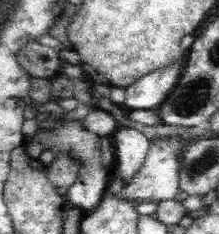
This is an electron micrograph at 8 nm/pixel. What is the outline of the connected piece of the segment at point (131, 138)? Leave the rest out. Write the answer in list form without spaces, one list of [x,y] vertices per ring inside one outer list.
[[[120,126],[112,136],[116,148],[113,177],[121,176],[126,184],[142,166],[152,140],[142,132],[124,126]]]

